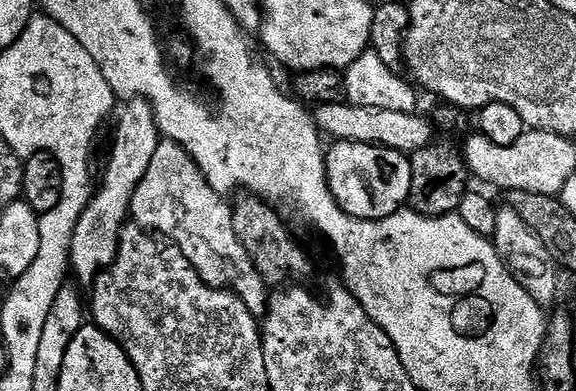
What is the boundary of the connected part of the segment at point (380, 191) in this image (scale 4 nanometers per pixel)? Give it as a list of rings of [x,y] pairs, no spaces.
[[[339,133],[334,137],[336,139],[326,148],[325,158],[327,177],[340,202],[357,215],[384,215],[387,211],[396,210],[403,203],[407,186],[411,180],[411,163],[408,152],[390,147],[388,143],[378,143],[375,139],[366,139],[356,135]]]

